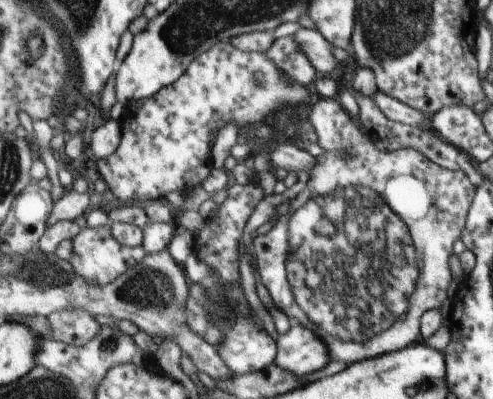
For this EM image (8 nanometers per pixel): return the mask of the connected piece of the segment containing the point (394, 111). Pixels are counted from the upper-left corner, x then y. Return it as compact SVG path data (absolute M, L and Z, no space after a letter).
M380 91L372 96L372 100L391 121L431 129L432 116L422 114L418 108L412 108Z

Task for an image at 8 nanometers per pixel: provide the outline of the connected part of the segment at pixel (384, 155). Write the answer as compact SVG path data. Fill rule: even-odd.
M321 97L308 116L309 121L315 127L319 135L319 143L326 148L326 154L318 157L318 166L314 168L314 174L307 187L295 198L291 199L288 215L277 216L278 222L266 235L255 238L255 253L258 260L258 271L265 286L269 289L274 303L293 321L308 326L314 330L330 348L332 361L346 362L354 365L370 358L382 357L400 349L405 349L408 344L416 343L420 336L421 320L430 308L439 309L440 304L446 300L446 290L450 286L450 270L448 270L448 258L452 254L452 244L456 238L460 238L460 232L464 232L464 220L468 214L468 208L472 208L474 184L470 182L468 174L462 170L452 171L446 167L436 166L430 162L425 154L413 148L398 149L392 151L379 151L369 139L357 119L350 116L344 105L337 98Z

